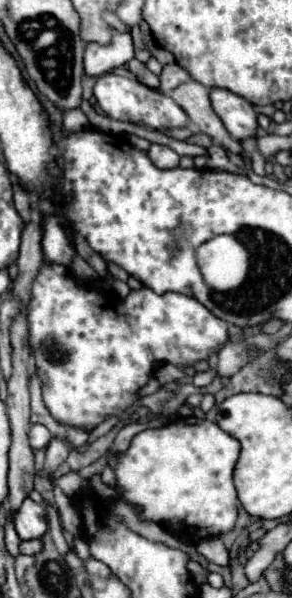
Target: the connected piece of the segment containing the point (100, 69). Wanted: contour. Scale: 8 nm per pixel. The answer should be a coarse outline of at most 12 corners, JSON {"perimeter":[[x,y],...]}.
{"perimeter":[[114,28],[109,45],[89,43],[85,73],[99,77],[135,56],[131,33]]}

